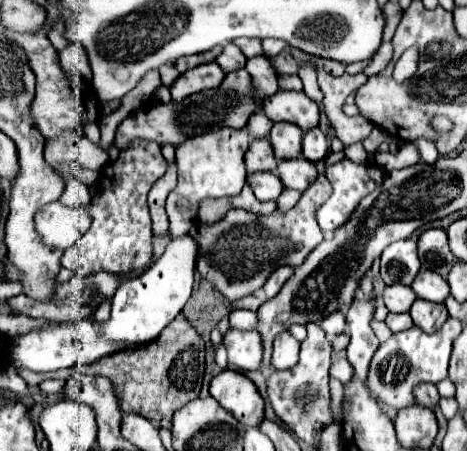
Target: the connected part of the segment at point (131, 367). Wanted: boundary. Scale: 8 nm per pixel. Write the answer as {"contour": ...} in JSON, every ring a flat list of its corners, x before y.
{"contour":[[179,315,163,329,157,343,151,343,139,349,119,351,99,359,97,363,79,365,73,369,61,369,49,375,41,375,33,371,19,371,19,375,27,381,27,385,39,385,49,377,69,379,73,371,109,377,115,385,115,391,121,399,121,407,125,413,145,415,145,419,157,421,161,427,169,429,173,413,185,407,189,401,197,399,201,393,201,381,205,373,205,343,201,335,195,331,195,327,183,315]]}

